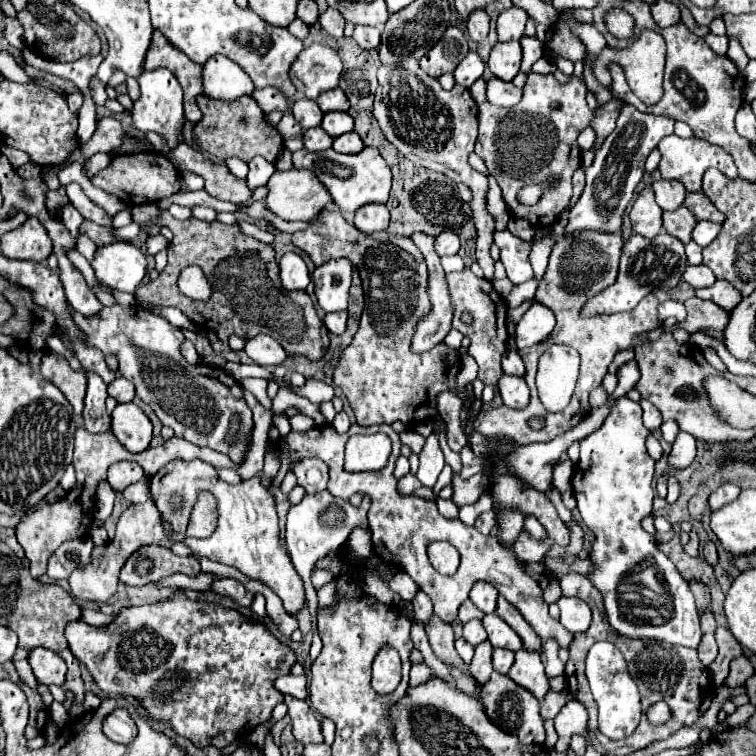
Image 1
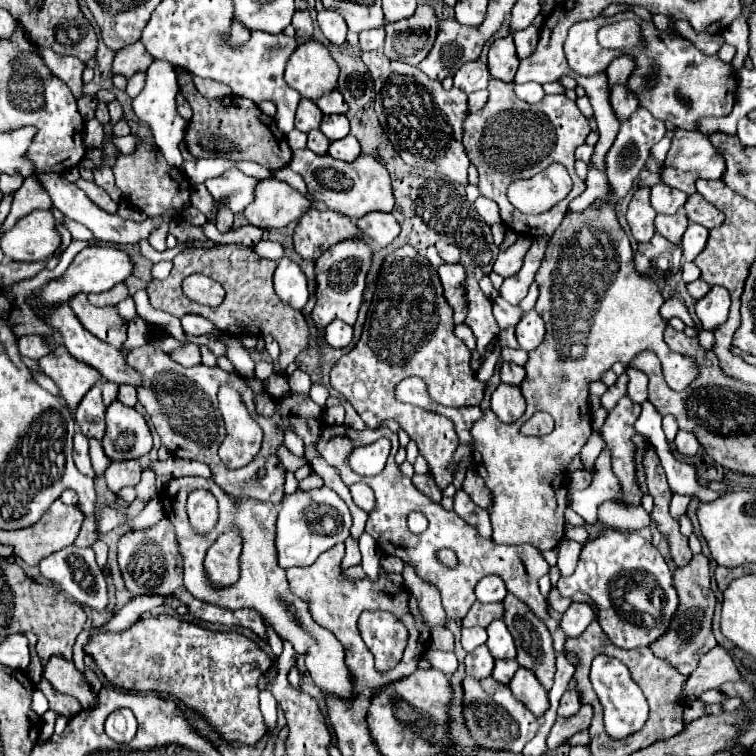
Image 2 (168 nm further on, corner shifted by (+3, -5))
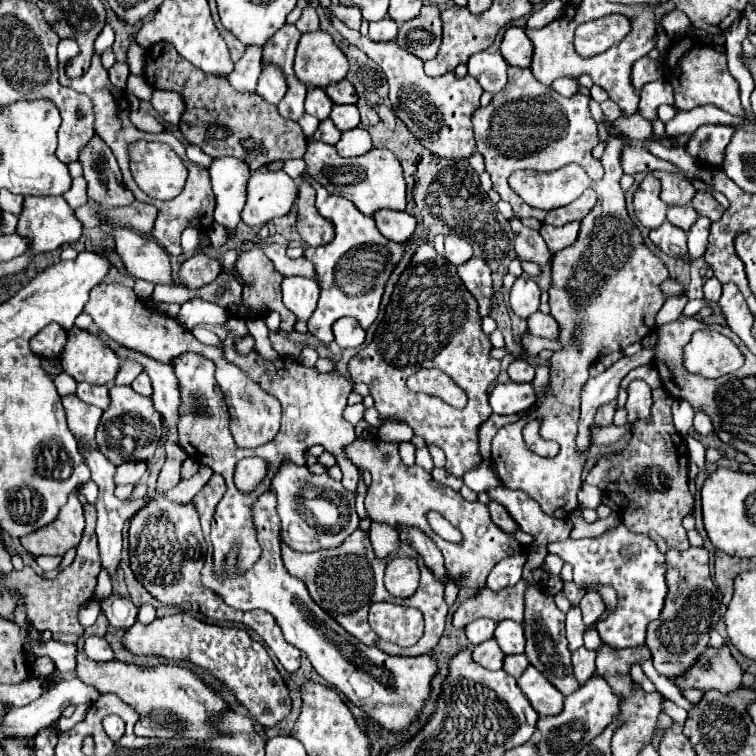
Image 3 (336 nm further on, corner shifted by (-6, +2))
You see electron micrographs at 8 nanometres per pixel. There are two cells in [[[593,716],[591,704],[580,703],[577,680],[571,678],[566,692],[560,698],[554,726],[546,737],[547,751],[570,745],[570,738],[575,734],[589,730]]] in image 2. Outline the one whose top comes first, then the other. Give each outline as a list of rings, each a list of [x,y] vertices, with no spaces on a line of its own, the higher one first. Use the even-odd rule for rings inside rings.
[[[573,677],[570,679],[566,692],[564,692],[564,695],[560,698],[560,703],[557,708],[557,717],[569,718],[569,716],[577,714],[580,706],[577,680]]]
[[[581,703],[577,714],[569,718],[557,717],[546,737],[547,751],[558,750],[566,744],[570,745],[570,738],[575,734],[589,730],[593,716],[594,711],[591,704]]]

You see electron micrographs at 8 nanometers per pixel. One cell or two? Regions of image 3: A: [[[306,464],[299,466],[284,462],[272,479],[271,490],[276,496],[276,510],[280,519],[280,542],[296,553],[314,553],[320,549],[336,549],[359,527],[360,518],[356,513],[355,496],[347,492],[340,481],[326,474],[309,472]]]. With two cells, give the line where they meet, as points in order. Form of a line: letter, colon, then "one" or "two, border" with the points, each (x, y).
A: one

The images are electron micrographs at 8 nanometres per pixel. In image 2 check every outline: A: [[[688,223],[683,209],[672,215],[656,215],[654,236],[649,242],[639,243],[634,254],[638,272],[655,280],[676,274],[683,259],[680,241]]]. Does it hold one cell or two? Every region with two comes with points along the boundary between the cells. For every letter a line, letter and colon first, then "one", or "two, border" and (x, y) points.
A: two, border (655, 233), (659, 233), (679, 245)

